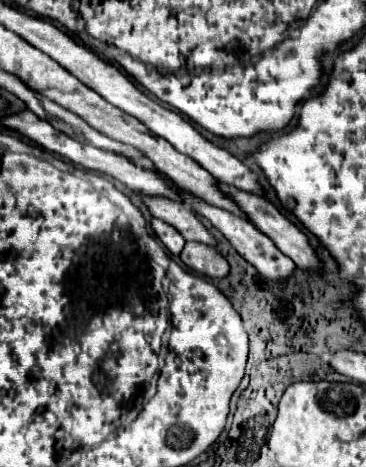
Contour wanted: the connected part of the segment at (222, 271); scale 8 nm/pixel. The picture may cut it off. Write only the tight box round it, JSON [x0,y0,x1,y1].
[180,241,228,277]

